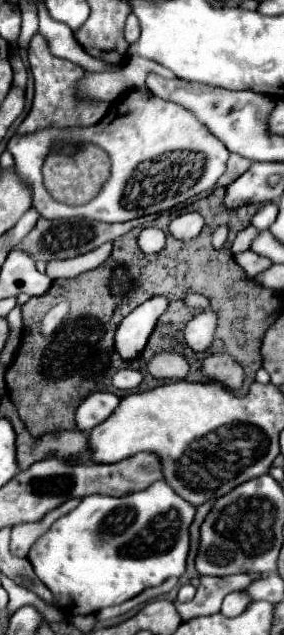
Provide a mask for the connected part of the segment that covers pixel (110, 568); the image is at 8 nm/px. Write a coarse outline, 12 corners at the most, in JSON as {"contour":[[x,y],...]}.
{"contour":[[89,495],[27,559],[67,617],[181,577],[195,507]]}

